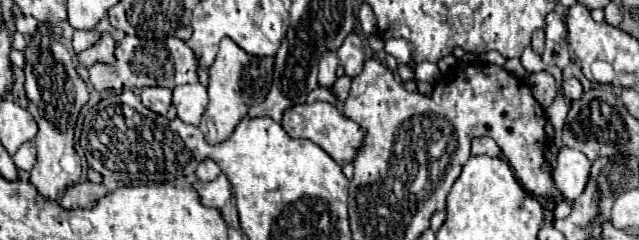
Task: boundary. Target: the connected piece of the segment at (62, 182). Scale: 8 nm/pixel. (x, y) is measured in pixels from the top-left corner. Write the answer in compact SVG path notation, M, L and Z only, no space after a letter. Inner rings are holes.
M37 34L29 40L23 54L27 60L25 90L29 98L29 112L39 124L39 132L35 136L37 164L31 170L29 182L47 200L59 200L59 194L73 186L81 176L81 158L75 152L75 122L81 108L89 100L89 92L85 82L75 72L69 52L57 38L51 38L51 46L43 46L41 34ZM41 54L45 54L45 58Z

